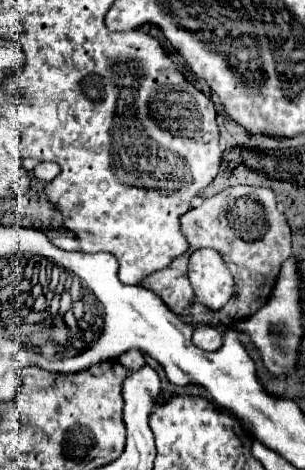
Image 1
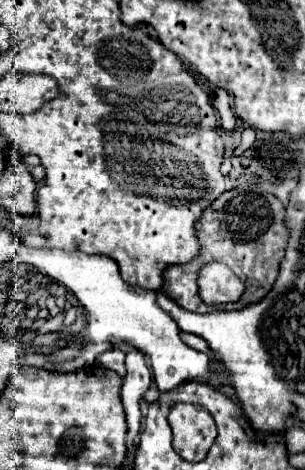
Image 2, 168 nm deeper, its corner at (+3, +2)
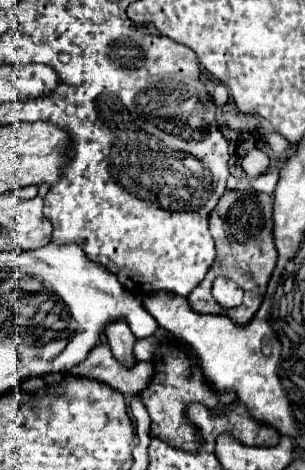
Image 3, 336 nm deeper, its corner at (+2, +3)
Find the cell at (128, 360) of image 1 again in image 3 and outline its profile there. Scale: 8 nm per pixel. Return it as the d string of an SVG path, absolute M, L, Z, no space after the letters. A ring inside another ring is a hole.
M97 345L89 351L87 359L69 371L71 375L95 379L107 383L111 389L123 393L125 397L133 397L147 387L153 377L151 363L137 363L133 367L123 367L111 353L109 345Z

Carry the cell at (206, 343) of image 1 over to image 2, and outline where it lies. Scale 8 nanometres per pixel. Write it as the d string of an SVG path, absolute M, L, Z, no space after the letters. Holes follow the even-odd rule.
M182 332L182 340L188 342L192 348L196 348L196 350L200 350L200 352L212 356L212 350L208 348L208 344L204 344L204 338L202 338L202 336L194 336L194 334L186 334L186 332Z

